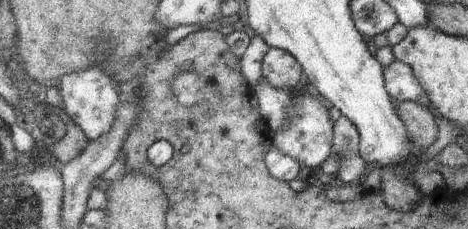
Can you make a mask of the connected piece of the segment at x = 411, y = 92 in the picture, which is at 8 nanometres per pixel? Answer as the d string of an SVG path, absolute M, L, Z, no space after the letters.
M393 60L385 66L385 89L395 101L414 101L427 107L427 96L412 69L402 61Z

